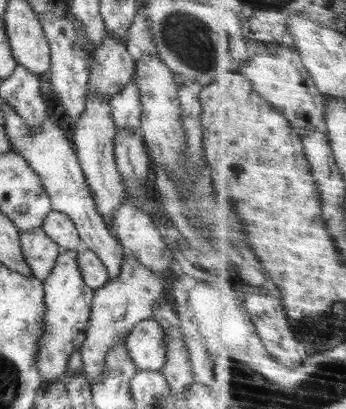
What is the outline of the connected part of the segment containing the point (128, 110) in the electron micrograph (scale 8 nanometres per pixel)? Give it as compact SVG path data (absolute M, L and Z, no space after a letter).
M134 81L110 97L110 106L116 128L138 129L140 127L141 100Z

